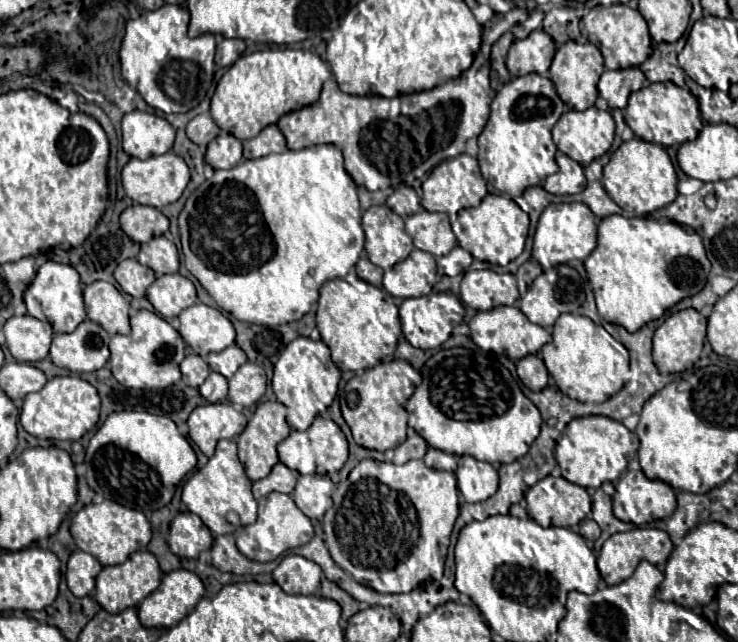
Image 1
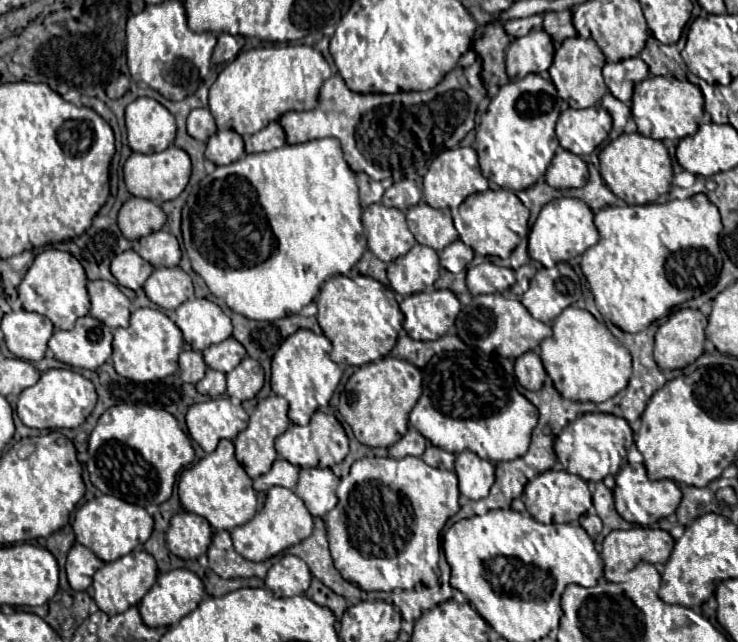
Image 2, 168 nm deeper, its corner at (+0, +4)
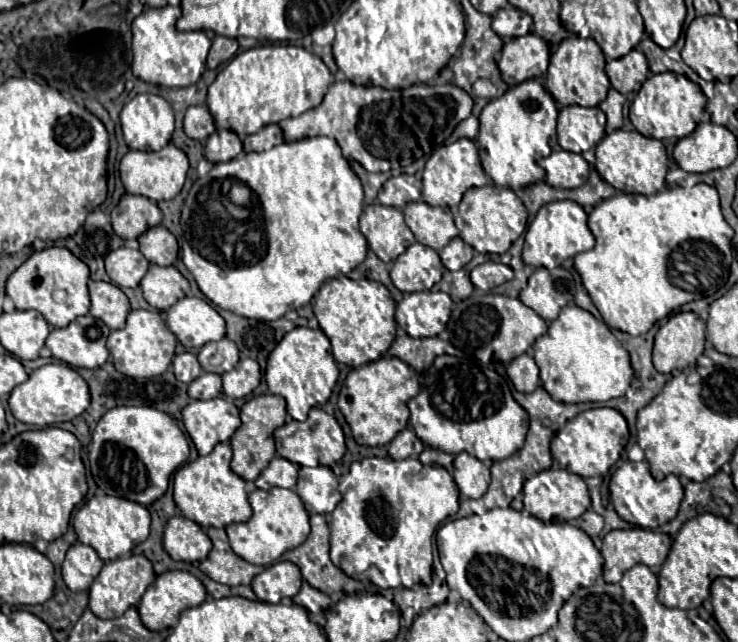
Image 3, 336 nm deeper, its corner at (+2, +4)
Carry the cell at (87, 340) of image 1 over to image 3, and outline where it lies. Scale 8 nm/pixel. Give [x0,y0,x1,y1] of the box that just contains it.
[45,314,111,368]

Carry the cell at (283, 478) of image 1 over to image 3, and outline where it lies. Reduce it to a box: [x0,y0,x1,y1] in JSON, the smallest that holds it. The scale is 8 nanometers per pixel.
[255,456,297,490]

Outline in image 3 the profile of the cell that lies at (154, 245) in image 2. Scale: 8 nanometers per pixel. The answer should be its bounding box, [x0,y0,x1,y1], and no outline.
[139,226,179,266]

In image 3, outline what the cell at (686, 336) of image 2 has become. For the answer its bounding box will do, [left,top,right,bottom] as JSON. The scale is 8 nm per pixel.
[653,312,705,374]

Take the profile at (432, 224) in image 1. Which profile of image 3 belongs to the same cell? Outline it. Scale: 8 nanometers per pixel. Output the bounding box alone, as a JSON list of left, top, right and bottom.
[403,200,459,250]

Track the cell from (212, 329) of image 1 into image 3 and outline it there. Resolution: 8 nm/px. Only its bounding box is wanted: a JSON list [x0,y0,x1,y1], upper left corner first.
[167,298,225,350]

